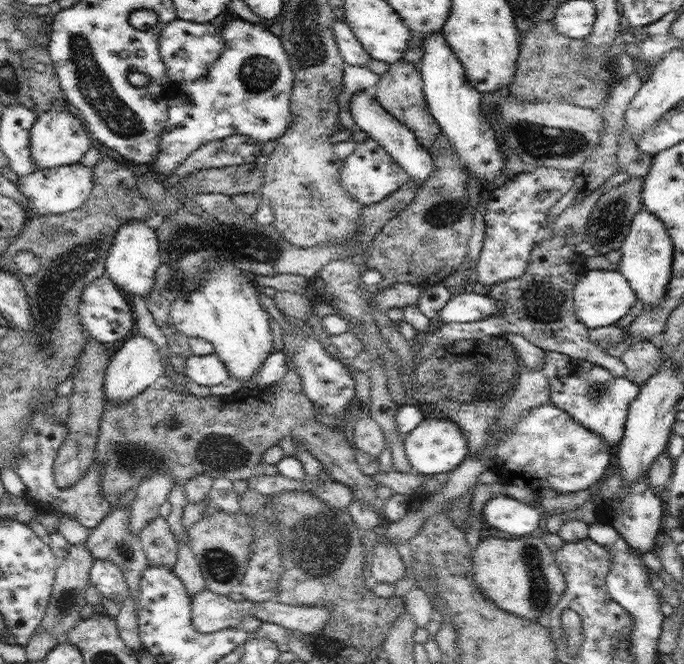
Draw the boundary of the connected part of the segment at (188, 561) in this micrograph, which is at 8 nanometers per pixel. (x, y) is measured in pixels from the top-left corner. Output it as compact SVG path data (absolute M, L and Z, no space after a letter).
M190 540L188 542L178 542L178 554L176 564L173 566L173 570L176 576L184 582L186 586L186 592L190 597L196 596L198 592L202 592L204 588L207 588L204 575L202 574L198 560L192 552L192 546L190 546Z

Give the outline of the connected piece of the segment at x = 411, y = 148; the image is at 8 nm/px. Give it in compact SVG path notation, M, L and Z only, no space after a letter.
M363 89L354 93L350 98L350 114L352 114L352 118L355 120L358 128L368 133L370 138L376 140L378 144L381 144L382 148L406 170L409 178L414 179L418 183L418 188L426 183L426 179L434 171L434 160L432 160L429 150L422 148L422 144L418 142L416 134L412 130L398 119L395 119L387 110L384 110L384 107L377 101L375 95Z

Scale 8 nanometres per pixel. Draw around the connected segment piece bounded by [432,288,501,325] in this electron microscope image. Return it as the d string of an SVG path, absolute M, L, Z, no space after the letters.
M469 288L463 293L454 295L437 313L432 321L436 324L479 321L484 317L497 314L499 303L490 296L475 294Z

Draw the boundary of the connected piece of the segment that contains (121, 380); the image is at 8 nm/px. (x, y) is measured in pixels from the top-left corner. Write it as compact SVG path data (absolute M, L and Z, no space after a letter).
M136 329L110 357L104 382L105 400L112 401L112 403L122 403L122 401L142 393L158 377L165 375L165 367L162 366L162 362L158 345Z

